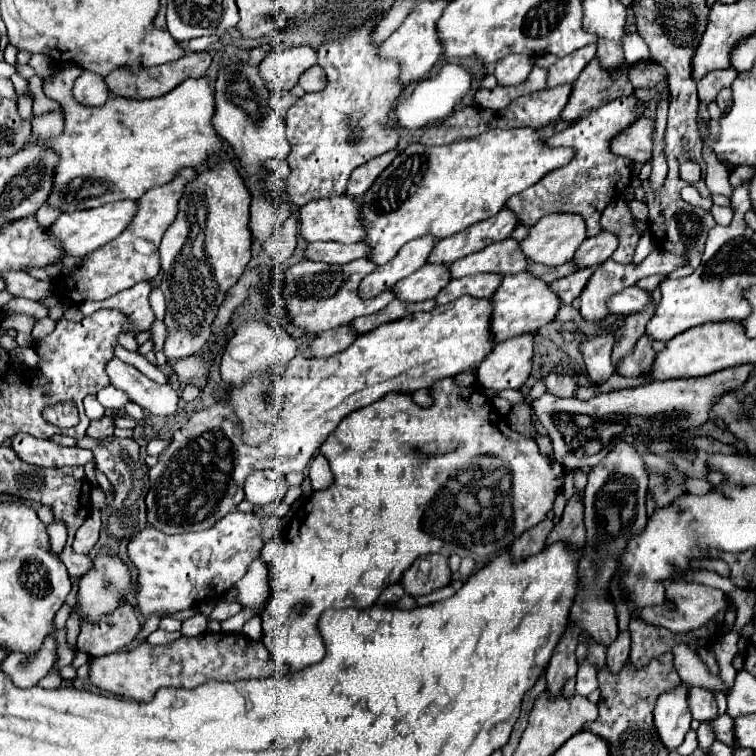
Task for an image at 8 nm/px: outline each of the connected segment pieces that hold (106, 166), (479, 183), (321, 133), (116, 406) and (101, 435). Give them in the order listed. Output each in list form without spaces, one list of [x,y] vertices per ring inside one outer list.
[[[64,66],[54,72],[54,76],[58,76],[56,80],[52,78],[44,82],[46,96],[60,102],[66,116],[64,132],[44,142],[46,148],[60,154],[58,166],[54,168],[54,190],[46,200],[46,204],[50,204],[52,208],[58,208],[60,212],[74,212],[74,210],[98,208],[118,200],[138,200],[150,188],[170,182],[180,168],[184,166],[200,168],[210,154],[222,148],[220,138],[210,126],[210,118],[214,114],[214,94],[206,78],[184,80],[180,86],[176,86],[172,92],[160,98],[130,100],[112,96],[100,108],[86,108],[80,106],[72,94],[74,81],[82,71],[78,66]]]
[[[532,128],[488,130],[478,138],[450,146],[408,146],[360,200],[366,226],[364,242],[370,248],[368,260],[386,264],[414,238],[430,234],[442,240],[494,216],[510,196],[534,186],[550,170],[568,164],[572,156],[570,148],[544,146],[540,132]]]
[[[366,22],[362,30],[342,40],[324,42],[318,48],[318,66],[326,72],[328,84],[320,92],[304,94],[286,112],[286,134],[292,150],[286,158],[290,174],[284,184],[284,194],[296,206],[344,194],[354,168],[382,156],[398,144],[398,134],[388,128],[388,114],[402,92],[398,64],[378,58],[378,46],[370,42],[374,32],[372,22]]]
[[[106,386],[104,390],[100,390],[96,398],[98,398],[98,400],[102,402],[102,406],[108,408],[108,410],[120,410],[120,408],[124,408],[128,402],[132,402],[126,392],[122,392],[122,390],[114,388],[114,386]]]
[[[104,416],[102,420],[96,420],[96,422],[90,422],[88,430],[86,430],[88,436],[96,438],[98,442],[110,438],[114,434],[114,424],[112,424],[112,418],[110,416]]]

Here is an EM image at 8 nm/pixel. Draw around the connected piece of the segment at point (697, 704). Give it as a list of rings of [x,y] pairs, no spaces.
[[[690,688],[688,704],[690,704],[690,710],[692,710],[692,718],[698,720],[698,722],[712,720],[712,718],[718,716],[716,698],[714,698],[712,692],[708,692],[704,688]]]

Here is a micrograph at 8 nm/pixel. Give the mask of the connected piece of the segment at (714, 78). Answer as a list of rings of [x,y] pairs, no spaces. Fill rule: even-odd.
[[[732,68],[714,70],[714,72],[706,74],[706,76],[698,82],[698,98],[700,98],[700,102],[704,102],[704,104],[712,102],[712,100],[716,98],[716,94],[720,92],[720,88],[730,86],[736,76],[738,76],[738,74],[736,74],[736,70],[732,70]]]

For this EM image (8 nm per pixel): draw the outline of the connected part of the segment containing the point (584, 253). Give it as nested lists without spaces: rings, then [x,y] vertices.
[[[600,232],[598,236],[588,238],[588,240],[582,242],[582,246],[576,250],[572,262],[578,266],[578,270],[598,266],[612,256],[616,246],[618,246],[618,238],[614,234]]]

